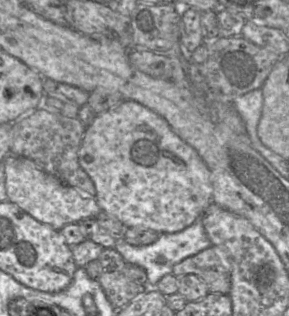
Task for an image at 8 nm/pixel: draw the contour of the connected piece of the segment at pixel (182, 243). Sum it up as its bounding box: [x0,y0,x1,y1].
[114,220,211,287]

